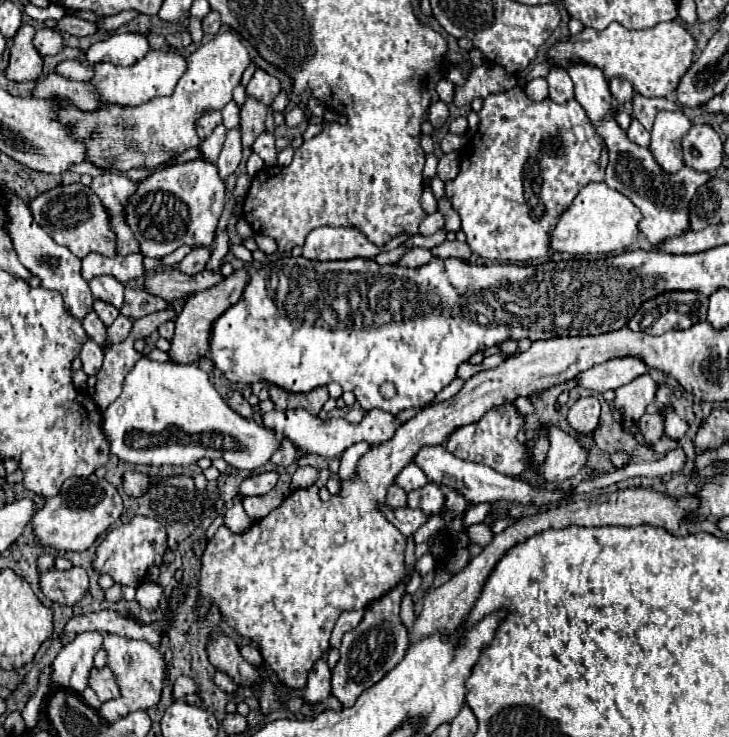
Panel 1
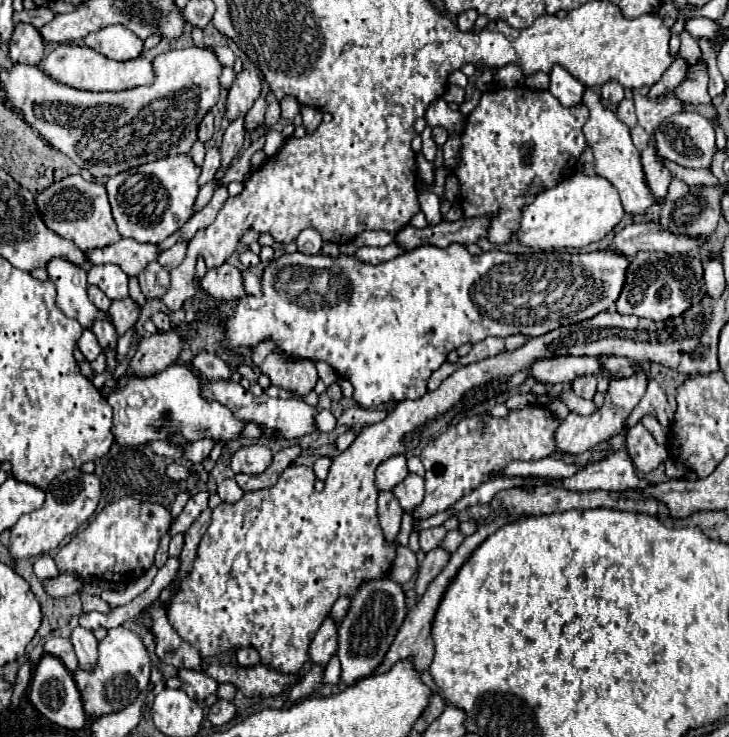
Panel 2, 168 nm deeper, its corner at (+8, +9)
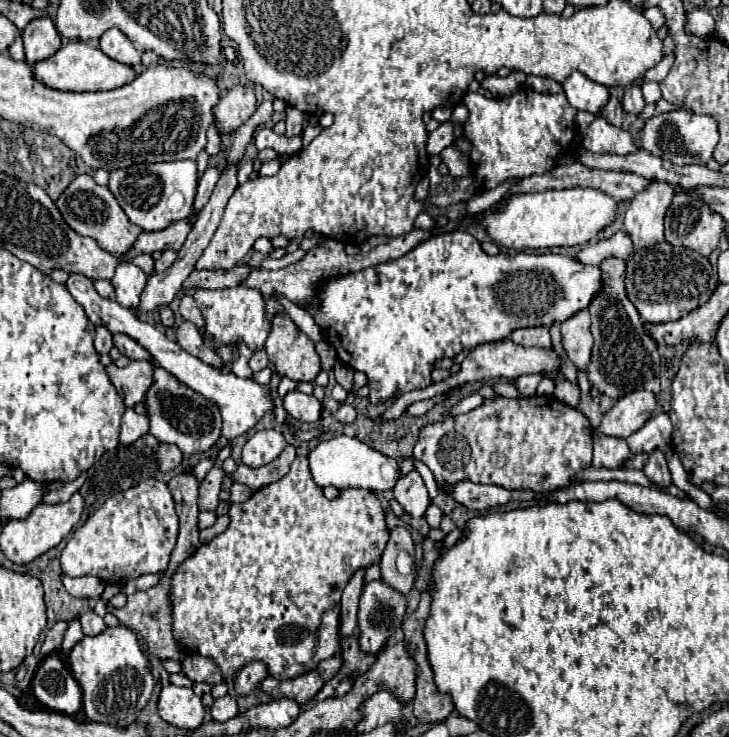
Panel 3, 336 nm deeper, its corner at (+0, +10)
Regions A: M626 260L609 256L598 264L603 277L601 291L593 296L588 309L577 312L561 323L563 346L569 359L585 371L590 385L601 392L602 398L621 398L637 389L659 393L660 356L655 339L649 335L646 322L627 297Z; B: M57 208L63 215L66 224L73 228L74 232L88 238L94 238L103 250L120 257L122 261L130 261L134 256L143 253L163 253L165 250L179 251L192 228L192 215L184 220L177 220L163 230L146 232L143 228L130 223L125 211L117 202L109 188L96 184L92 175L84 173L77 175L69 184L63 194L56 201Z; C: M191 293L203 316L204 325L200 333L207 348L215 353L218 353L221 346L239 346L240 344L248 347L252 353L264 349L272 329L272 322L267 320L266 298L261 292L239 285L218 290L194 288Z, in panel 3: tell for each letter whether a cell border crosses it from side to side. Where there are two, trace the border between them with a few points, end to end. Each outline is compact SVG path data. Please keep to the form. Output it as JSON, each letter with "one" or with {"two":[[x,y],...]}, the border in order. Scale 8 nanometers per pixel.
{"A":{"two":[[588,309],[592,347],[585,371]]},"B":{"two":[[144,231],[132,245],[121,258]]},"C":"one"}

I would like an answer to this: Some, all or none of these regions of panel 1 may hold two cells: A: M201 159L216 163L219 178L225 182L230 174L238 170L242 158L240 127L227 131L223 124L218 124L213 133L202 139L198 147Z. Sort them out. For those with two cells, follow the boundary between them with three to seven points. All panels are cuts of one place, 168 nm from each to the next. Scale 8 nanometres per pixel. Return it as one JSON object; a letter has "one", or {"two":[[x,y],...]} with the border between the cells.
{"A":{"two":[[227,131],[221,147],[216,162]]}}

